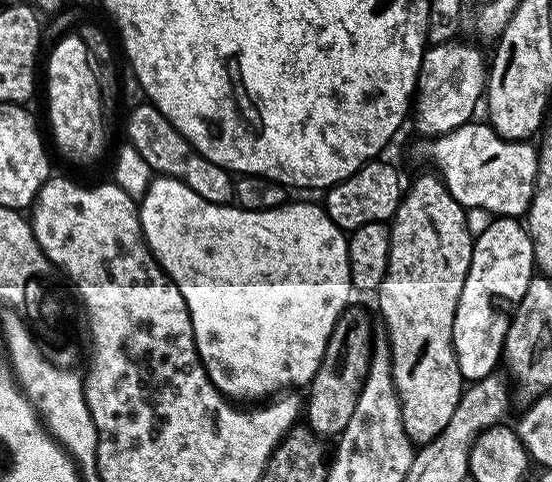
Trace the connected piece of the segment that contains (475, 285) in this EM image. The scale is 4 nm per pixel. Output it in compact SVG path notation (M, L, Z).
M495 217L483 232L473 239L473 257L469 265L469 273L465 277L465 289L461 289L461 297L457 305L457 313L453 321L453 345L457 365L461 369L464 380L474 381L489 377L501 363L503 344L496 339L474 339L471 336L471 322L479 310L487 311L491 307L491 295L495 295L495 303L499 307L510 308L518 305L521 297L529 289L529 281L536 274L535 250L531 233L518 218Z

